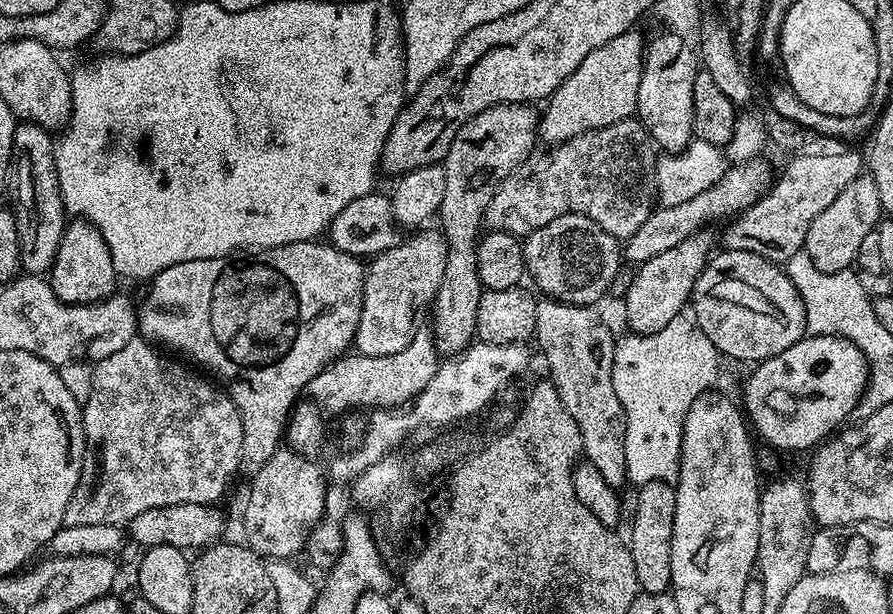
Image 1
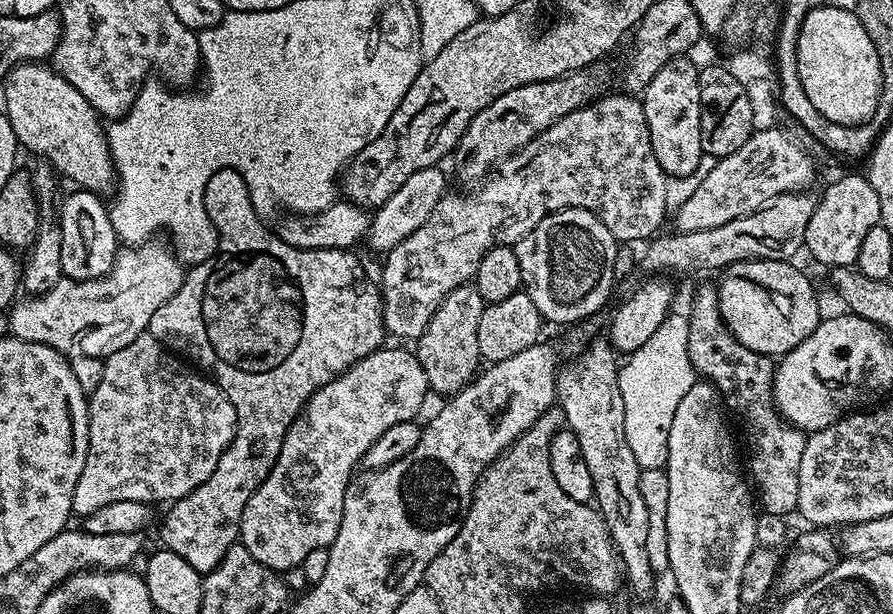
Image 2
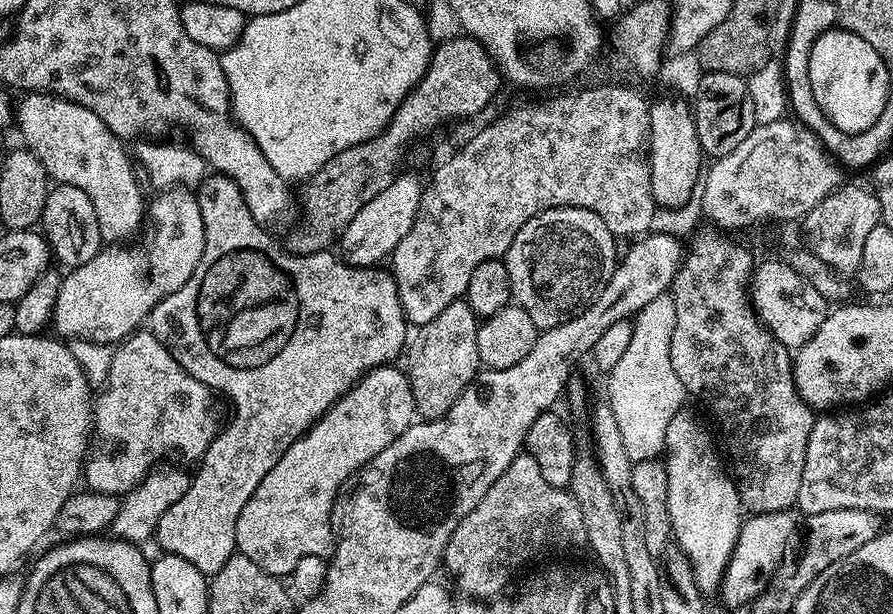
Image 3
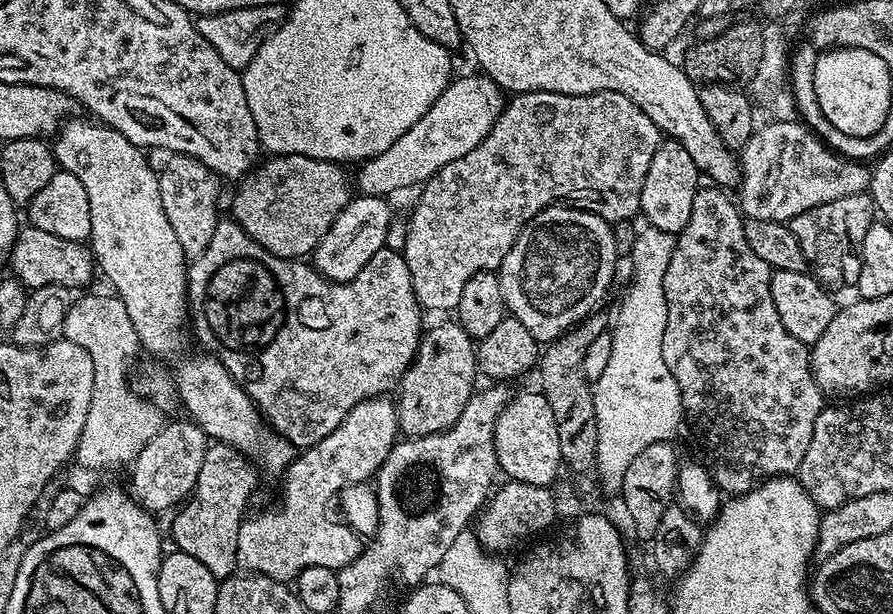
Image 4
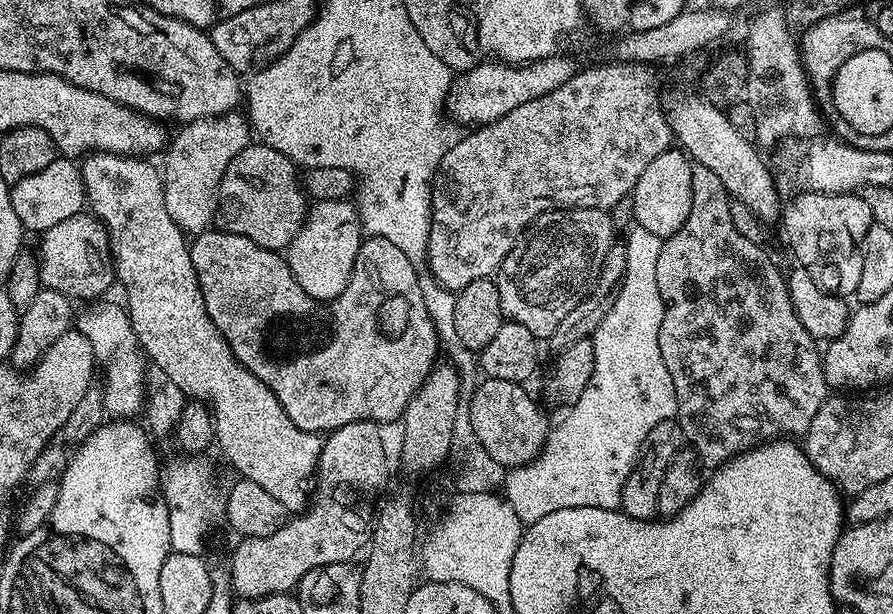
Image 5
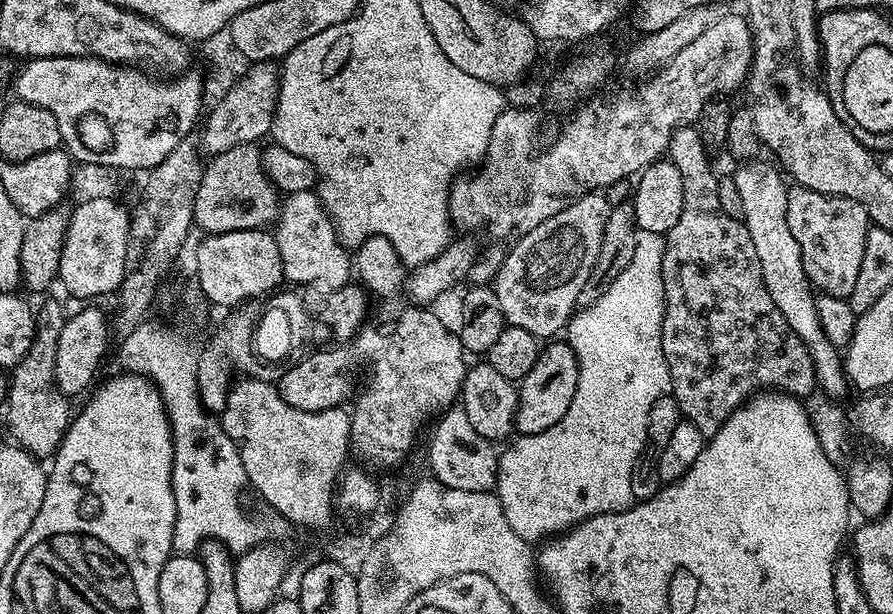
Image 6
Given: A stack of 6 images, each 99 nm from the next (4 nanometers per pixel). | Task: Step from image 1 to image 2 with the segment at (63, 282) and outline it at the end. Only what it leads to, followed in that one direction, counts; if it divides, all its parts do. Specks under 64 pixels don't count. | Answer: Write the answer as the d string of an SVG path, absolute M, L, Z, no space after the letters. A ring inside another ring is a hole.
M72 190L68 197L61 199L58 204L58 219L62 234L62 270L69 280L93 280L99 276L106 276L108 269L113 267L118 251L116 231L112 219L108 217L108 208L103 204L97 193L87 190Z

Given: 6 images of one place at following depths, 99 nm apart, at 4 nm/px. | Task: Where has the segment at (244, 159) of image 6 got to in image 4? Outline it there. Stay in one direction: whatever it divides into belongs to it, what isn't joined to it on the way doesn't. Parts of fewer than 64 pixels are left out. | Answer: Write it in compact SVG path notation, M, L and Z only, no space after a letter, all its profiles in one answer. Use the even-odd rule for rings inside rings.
M302 154L289 156L273 155L272 160L265 159L257 163L252 171L235 185L236 197L232 200L231 219L242 226L242 230L258 246L262 246L270 254L287 260L308 258L315 253L318 242L326 238L326 230L334 226L334 218L353 199L354 188L350 176L343 172L341 165L335 160L315 160Z

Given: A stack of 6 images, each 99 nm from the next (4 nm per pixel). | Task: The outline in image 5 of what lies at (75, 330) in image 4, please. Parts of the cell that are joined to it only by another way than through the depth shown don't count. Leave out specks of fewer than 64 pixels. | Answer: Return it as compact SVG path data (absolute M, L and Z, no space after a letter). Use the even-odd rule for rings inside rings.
M93 301L85 305L85 309L77 313L74 326L90 342L97 363L102 367L102 376L104 372L105 413L114 418L132 418L139 409L143 409L146 402L146 358L133 332L127 309L106 301Z

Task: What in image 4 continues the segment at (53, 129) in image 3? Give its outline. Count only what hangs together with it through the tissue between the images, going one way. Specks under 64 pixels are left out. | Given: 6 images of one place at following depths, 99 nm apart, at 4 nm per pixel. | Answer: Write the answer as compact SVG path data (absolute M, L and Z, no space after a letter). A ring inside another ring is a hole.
M69 118L60 126L54 137L57 165L63 171L74 174L90 198L90 251L96 267L112 283L111 291L125 303L134 330L140 340L141 349L153 352L164 360L176 360L184 348L180 327L189 319L188 270L189 261L170 226L170 218L162 210L160 177L157 169L148 165L145 149L136 148L134 142L122 138L118 130L91 119Z

